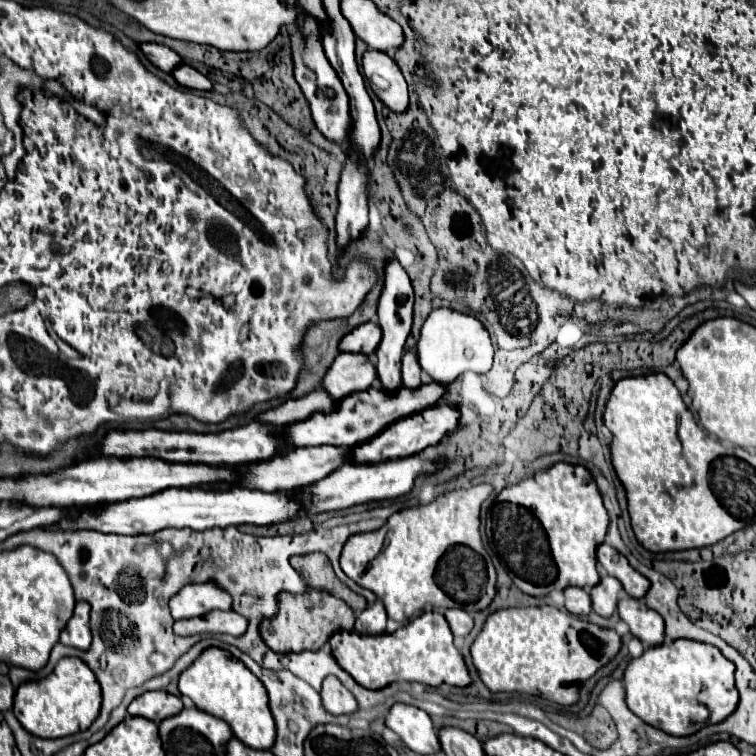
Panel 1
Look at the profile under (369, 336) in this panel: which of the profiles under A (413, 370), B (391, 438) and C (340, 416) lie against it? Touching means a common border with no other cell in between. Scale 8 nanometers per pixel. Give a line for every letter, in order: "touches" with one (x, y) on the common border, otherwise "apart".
A: apart
B: apart
C: apart

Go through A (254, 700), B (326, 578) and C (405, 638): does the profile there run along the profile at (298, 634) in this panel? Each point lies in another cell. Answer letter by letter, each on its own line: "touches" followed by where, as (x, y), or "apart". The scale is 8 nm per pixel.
A: apart
B: touches (337, 597)
C: touches (339, 632)

